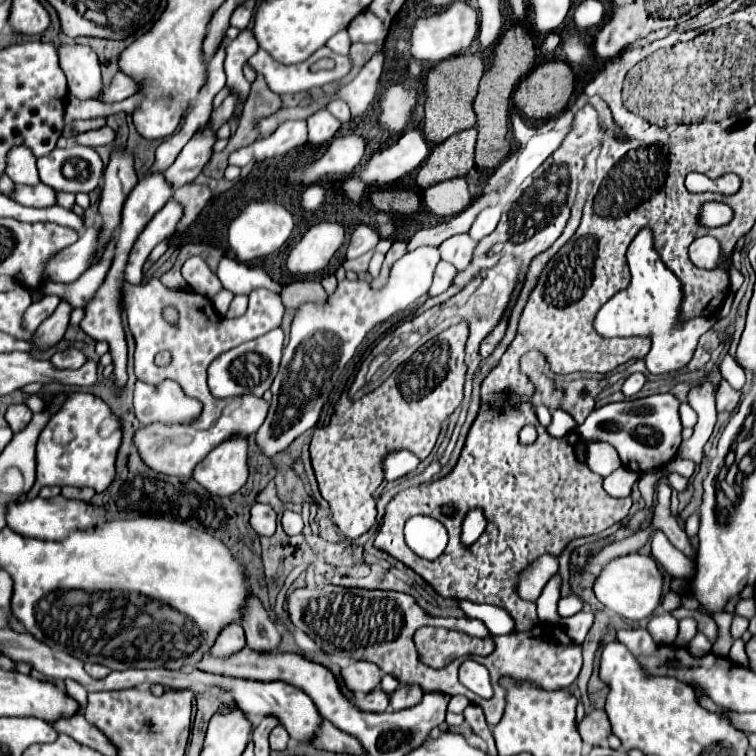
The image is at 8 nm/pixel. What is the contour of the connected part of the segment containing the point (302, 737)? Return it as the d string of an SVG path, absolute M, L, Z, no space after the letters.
M220 675L220 685L224 685L224 689L228 689L228 695L238 703L238 707L244 713L276 715L280 719L280 723L286 727L286 731L290 733L290 737L294 737L296 741L302 741L302 743L310 741L322 723L322 717L320 717L314 701L302 689L292 687L288 683L282 683L282 681L262 683L262 681L234 679L234 677L222 677Z

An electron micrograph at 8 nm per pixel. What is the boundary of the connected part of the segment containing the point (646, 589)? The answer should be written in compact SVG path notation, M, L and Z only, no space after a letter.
M640 553L624 555L610 561L594 583L594 593L598 601L612 613L630 621L642 621L650 617L662 603L662 591L664 591L664 575L658 569L658 563L652 557Z

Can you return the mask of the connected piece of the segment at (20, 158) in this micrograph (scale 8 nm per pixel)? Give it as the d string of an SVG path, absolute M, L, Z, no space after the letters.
M16 147L8 153L8 167L6 175L18 185L38 185L38 169L36 157L30 153L28 147Z

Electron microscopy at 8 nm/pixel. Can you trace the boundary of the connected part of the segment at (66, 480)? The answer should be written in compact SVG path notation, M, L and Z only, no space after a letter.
M72 393L68 395L62 409L52 415L44 431L40 433L36 445L36 483L28 491L28 499L38 497L40 489L46 485L72 485L72 487L92 487L96 493L104 491L114 479L114 461L122 441L122 429L118 417L112 415L110 407L92 393Z

